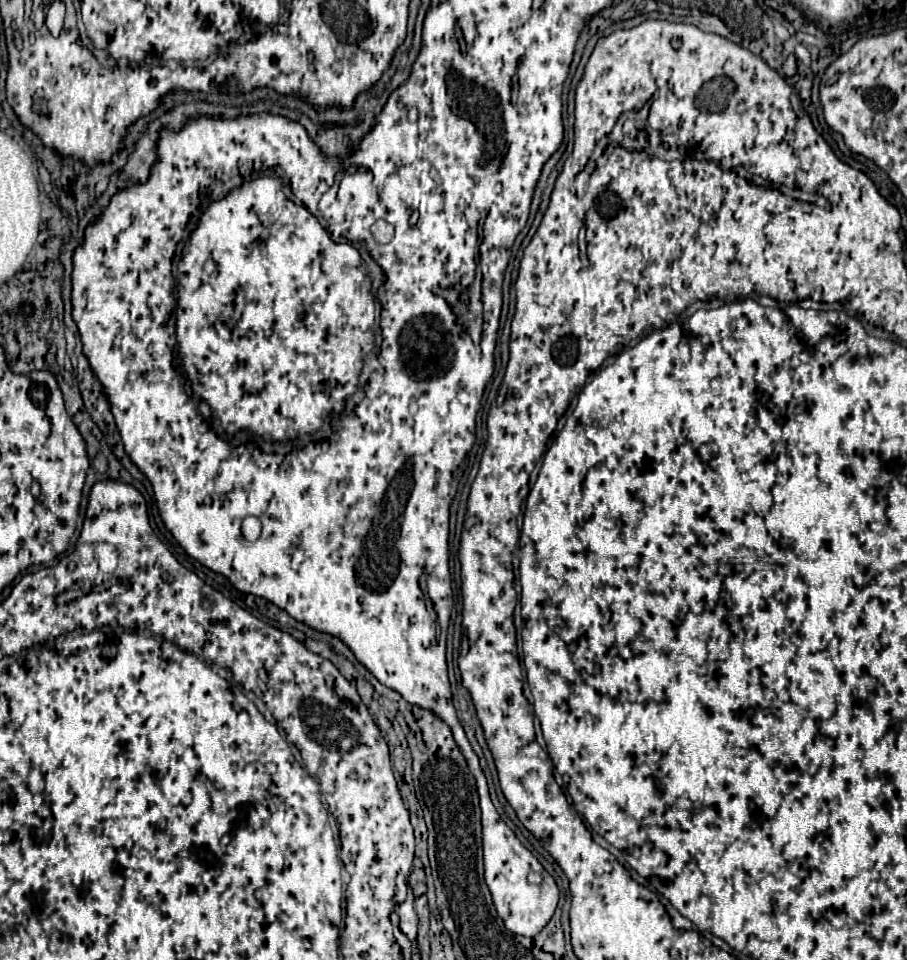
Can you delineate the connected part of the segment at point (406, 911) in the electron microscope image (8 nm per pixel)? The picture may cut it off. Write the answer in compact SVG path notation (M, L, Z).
M406 896L406 900L400 904L398 916L400 916L400 930L412 942L416 942L416 924L418 924L418 918L416 918L416 910L414 910L414 900L412 898Z

